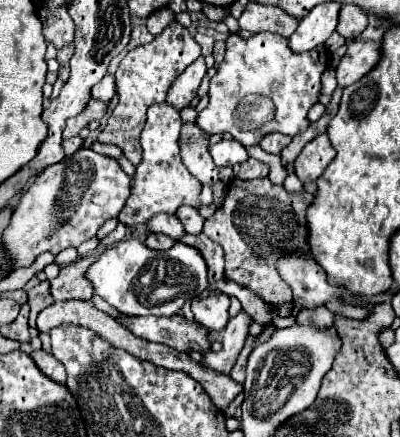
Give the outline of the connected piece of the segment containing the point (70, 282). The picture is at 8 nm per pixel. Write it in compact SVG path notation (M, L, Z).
M87 255L67 267L61 269L61 273L51 281L51 295L55 301L65 299L91 299L93 285L87 281L85 273L87 269L97 261L97 255Z

